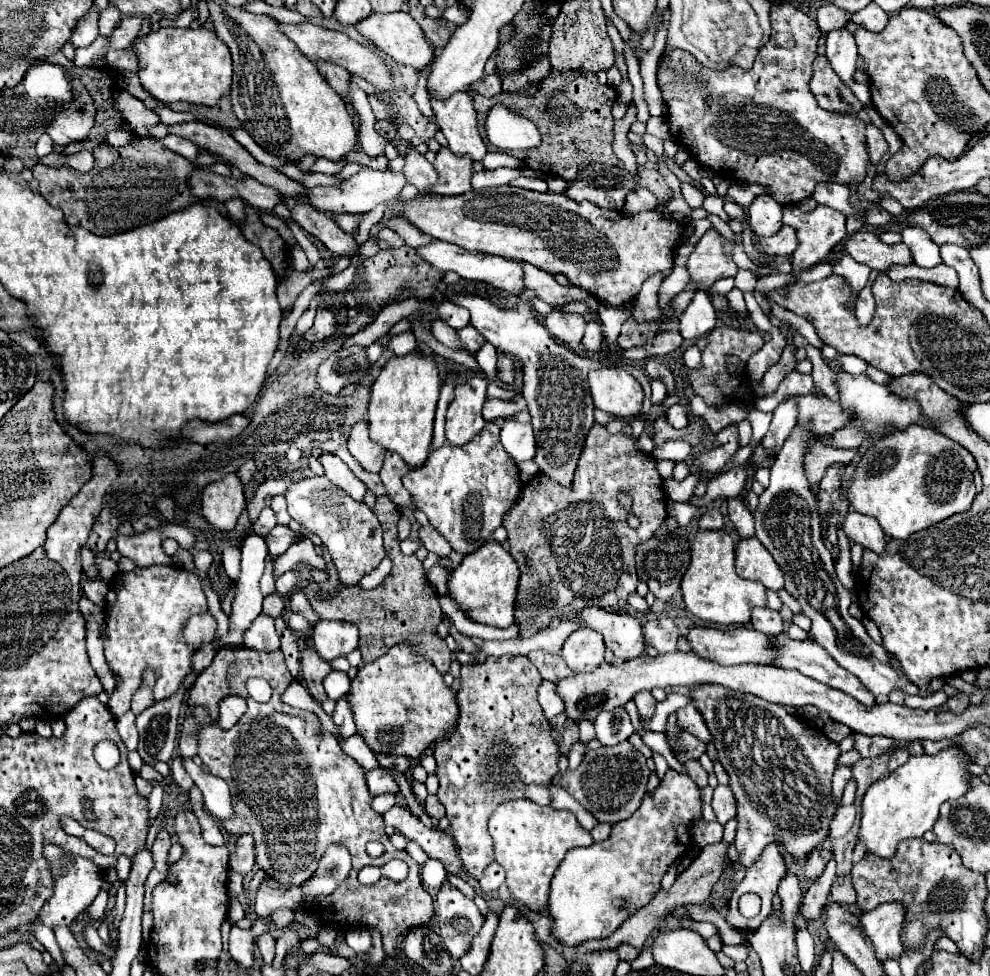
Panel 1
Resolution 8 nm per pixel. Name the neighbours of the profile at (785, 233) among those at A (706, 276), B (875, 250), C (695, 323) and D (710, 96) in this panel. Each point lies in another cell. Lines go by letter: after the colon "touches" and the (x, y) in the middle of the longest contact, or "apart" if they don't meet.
A: apart
B: apart
C: apart
D: apart

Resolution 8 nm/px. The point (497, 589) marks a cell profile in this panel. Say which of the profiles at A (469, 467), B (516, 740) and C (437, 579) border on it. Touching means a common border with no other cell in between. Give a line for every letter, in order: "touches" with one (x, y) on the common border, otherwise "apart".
A: touches (478, 548)
B: apart
C: touches (447, 585)

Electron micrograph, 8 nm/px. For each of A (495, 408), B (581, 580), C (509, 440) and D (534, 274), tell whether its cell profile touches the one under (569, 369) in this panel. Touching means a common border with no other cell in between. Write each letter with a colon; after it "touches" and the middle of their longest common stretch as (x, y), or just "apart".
A: touches (524, 399)
B: touches (575, 467)
C: touches (534, 439)
D: touches (531, 290)

